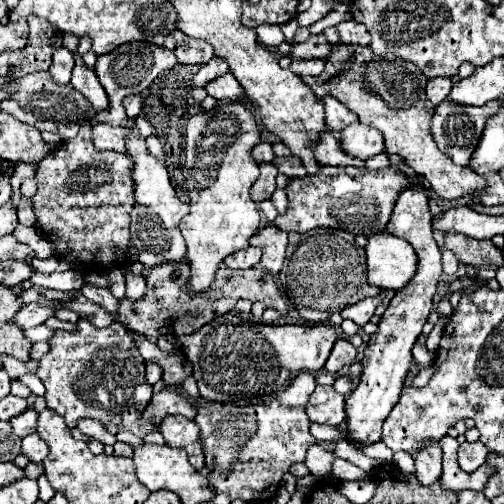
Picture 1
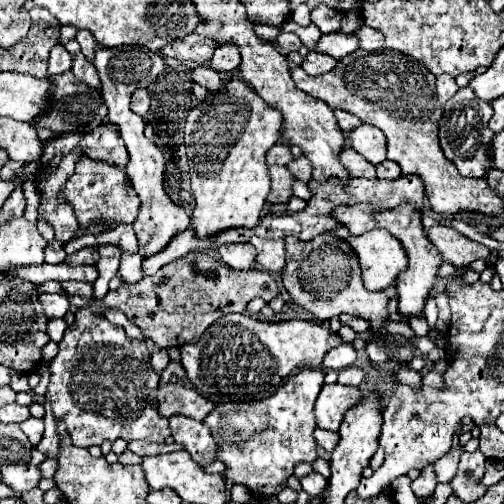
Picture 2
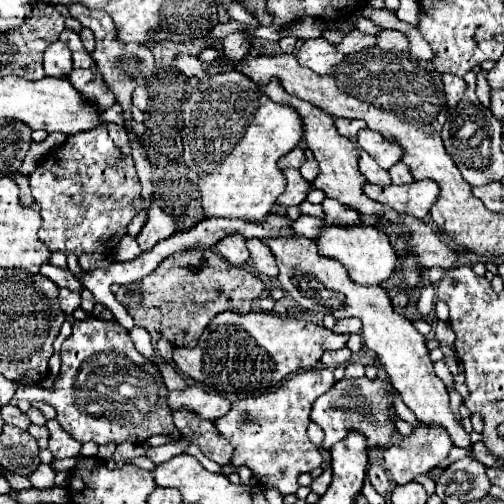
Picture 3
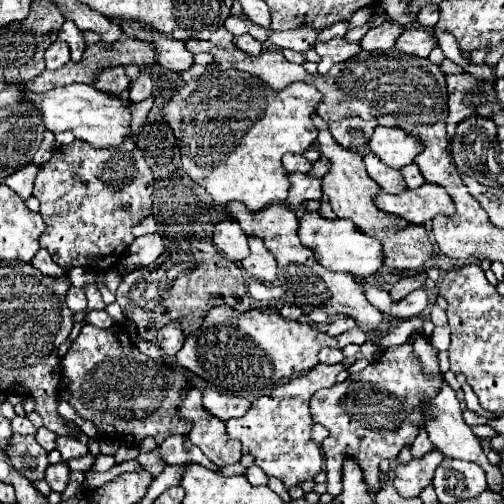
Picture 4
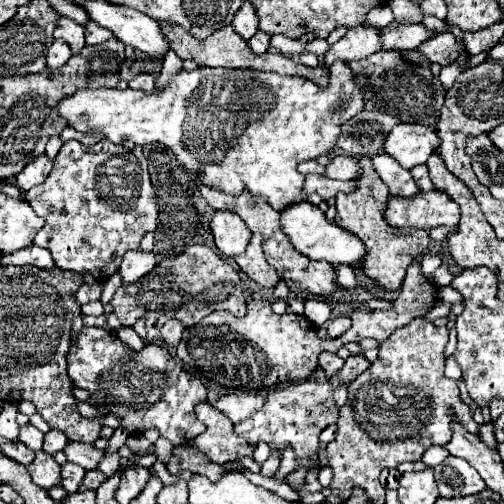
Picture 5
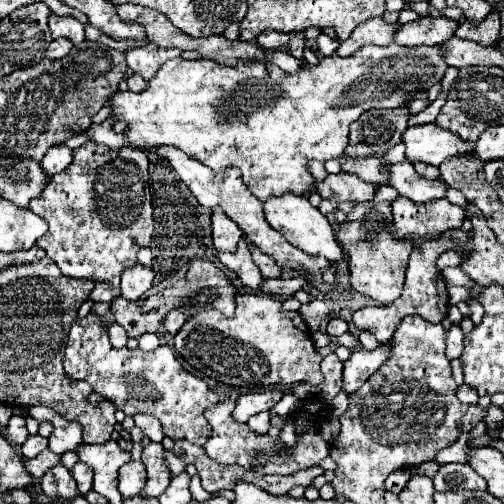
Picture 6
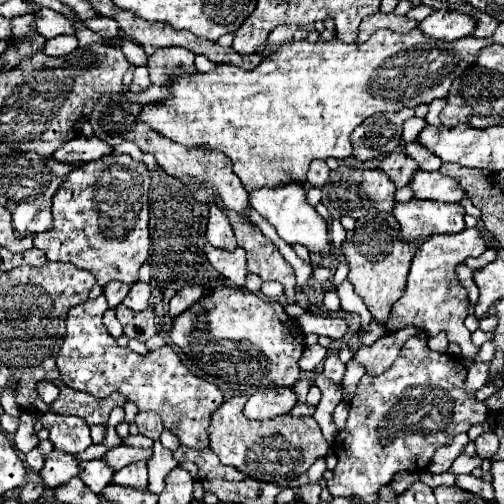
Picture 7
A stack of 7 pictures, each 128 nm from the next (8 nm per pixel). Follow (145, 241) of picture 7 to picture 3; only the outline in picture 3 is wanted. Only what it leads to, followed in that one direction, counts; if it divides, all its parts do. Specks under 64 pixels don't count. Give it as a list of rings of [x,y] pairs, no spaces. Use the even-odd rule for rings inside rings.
[[[104,122],[92,130],[68,136],[68,140],[60,148],[44,156],[44,160],[38,164],[38,170],[30,174],[30,188],[34,200],[42,208],[42,226],[38,230],[38,236],[50,250],[74,252],[76,256],[80,256],[82,252],[100,252],[104,256],[110,256],[116,250],[120,238],[126,234],[128,222],[136,214],[128,202],[140,196],[140,180],[134,168],[126,130],[120,124]]]

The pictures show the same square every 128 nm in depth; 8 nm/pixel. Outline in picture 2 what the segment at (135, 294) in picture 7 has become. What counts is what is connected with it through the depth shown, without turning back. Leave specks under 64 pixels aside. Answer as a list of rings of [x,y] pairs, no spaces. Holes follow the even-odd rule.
[[[98,46],[94,66],[100,74],[102,98],[104,98],[104,104],[108,106],[108,120],[120,128],[120,136],[130,154],[126,174],[132,182],[132,188],[136,190],[136,194],[142,200],[138,216],[132,222],[132,228],[138,236],[140,256],[148,258],[148,256],[154,256],[160,250],[164,250],[178,232],[184,232],[190,226],[188,212],[182,206],[174,204],[164,188],[166,158],[164,158],[162,150],[144,136],[144,120],[130,110],[130,94],[138,88],[148,88],[164,72],[166,62],[162,56],[158,56],[156,52],[152,52],[146,46],[132,46],[132,48],[128,48],[128,46],[100,48]]]

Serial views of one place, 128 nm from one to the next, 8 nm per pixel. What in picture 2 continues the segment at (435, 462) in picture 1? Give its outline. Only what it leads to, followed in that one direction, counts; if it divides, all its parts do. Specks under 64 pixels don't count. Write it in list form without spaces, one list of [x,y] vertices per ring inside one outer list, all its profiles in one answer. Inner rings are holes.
[[[430,464],[430,466],[422,468],[420,476],[412,482],[412,490],[422,500],[424,496],[430,496],[434,492],[436,484],[438,484],[438,480],[436,480],[436,472],[434,472],[434,464]]]

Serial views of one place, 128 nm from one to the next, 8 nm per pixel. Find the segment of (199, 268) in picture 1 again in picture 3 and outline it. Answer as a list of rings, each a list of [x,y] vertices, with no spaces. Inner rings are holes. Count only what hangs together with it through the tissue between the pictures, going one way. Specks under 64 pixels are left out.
[[[230,70],[230,72],[220,72],[220,74],[214,74],[210,76],[208,80],[200,82],[200,88],[192,90],[192,94],[188,96],[188,104],[184,104],[184,110],[180,112],[180,120],[182,120],[182,144],[184,144],[184,160],[186,164],[198,174],[198,190],[202,194],[202,208],[204,208],[204,214],[206,218],[240,218],[240,220],[246,220],[246,222],[262,222],[270,208],[274,206],[276,198],[280,196],[280,192],[284,192],[284,174],[282,170],[276,166],[278,158],[284,156],[286,152],[290,152],[298,140],[302,138],[302,120],[300,116],[296,114],[294,108],[288,108],[284,104],[276,104],[272,102],[268,96],[264,96],[260,90],[258,90],[258,84],[254,84],[254,80],[250,80],[248,76],[244,76],[242,72],[238,70]]]

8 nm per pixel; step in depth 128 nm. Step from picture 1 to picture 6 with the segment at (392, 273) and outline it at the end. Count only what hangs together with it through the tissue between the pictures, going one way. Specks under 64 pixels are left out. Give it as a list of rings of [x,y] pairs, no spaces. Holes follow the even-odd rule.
[[[292,192],[284,196],[272,196],[272,200],[264,202],[264,214],[272,228],[276,228],[292,246],[300,248],[308,256],[324,256],[330,262],[340,262],[344,258],[344,250],[336,240],[328,218],[318,208],[314,208],[306,196],[296,196]]]

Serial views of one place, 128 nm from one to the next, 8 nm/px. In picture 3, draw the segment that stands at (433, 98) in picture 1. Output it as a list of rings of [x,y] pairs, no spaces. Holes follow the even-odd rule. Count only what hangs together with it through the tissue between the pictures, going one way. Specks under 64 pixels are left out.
[[[444,74],[442,76],[442,82],[444,82],[444,94],[446,94],[446,104],[448,108],[452,110],[458,102],[460,102],[460,96],[464,94],[464,88],[466,88],[466,82],[458,76],[452,76],[452,74]]]

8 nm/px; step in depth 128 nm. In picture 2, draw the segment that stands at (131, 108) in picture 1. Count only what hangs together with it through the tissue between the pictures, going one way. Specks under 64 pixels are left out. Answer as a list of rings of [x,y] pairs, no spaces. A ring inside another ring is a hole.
[[[136,90],[132,94],[132,102],[130,102],[130,108],[138,114],[138,116],[144,116],[148,112],[148,106],[150,106],[150,96],[146,90]]]

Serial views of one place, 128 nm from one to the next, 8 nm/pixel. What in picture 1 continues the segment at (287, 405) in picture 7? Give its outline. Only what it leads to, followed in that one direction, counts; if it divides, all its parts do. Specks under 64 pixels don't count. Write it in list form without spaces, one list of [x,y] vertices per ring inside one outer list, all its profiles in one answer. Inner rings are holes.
[[[166,388],[158,394],[152,396],[152,400],[148,402],[148,406],[142,410],[142,418],[148,420],[150,424],[158,426],[160,420],[168,414],[180,414],[180,416],[186,416],[192,420],[192,416],[196,416],[196,408],[194,404],[184,398],[182,394],[178,392],[168,392]]]

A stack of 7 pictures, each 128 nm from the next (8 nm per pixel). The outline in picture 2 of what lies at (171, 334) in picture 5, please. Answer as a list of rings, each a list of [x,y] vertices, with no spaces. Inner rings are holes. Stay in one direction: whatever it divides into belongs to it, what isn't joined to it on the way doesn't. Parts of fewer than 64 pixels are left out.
[[[158,350],[158,352],[154,352],[152,358],[150,358],[150,364],[152,364],[152,368],[154,368],[156,374],[162,374],[162,370],[170,364],[170,358],[168,358],[166,350]]]

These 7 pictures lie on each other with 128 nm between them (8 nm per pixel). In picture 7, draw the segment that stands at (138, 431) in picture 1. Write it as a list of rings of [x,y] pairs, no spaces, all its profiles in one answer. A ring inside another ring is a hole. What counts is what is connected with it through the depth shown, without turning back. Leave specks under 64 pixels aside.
[[[98,296],[96,300],[86,300],[68,312],[66,338],[56,358],[64,384],[74,390],[86,390],[96,398],[118,392],[126,398],[126,402],[136,404],[138,410],[158,412],[164,428],[178,436],[184,446],[198,450],[206,448],[210,416],[224,402],[222,390],[188,372],[170,346],[162,346],[160,350],[144,356],[132,352],[130,348],[120,348],[102,324],[106,308],[106,298]]]

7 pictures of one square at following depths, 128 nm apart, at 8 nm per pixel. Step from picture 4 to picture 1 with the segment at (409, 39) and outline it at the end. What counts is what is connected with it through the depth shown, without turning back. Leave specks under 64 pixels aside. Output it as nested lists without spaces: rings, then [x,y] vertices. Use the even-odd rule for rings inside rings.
[[[344,20],[338,26],[338,34],[340,34],[340,42],[348,42],[348,44],[368,44],[368,30],[362,28],[362,24],[354,22],[354,20]]]

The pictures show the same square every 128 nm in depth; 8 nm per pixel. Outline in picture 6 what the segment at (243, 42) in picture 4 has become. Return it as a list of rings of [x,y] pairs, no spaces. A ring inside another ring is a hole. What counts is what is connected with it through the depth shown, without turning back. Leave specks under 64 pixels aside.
[[[266,30],[260,36],[256,36],[256,44],[264,50],[278,50],[278,48],[286,48],[288,46],[290,36],[284,32],[274,32],[274,30]]]

